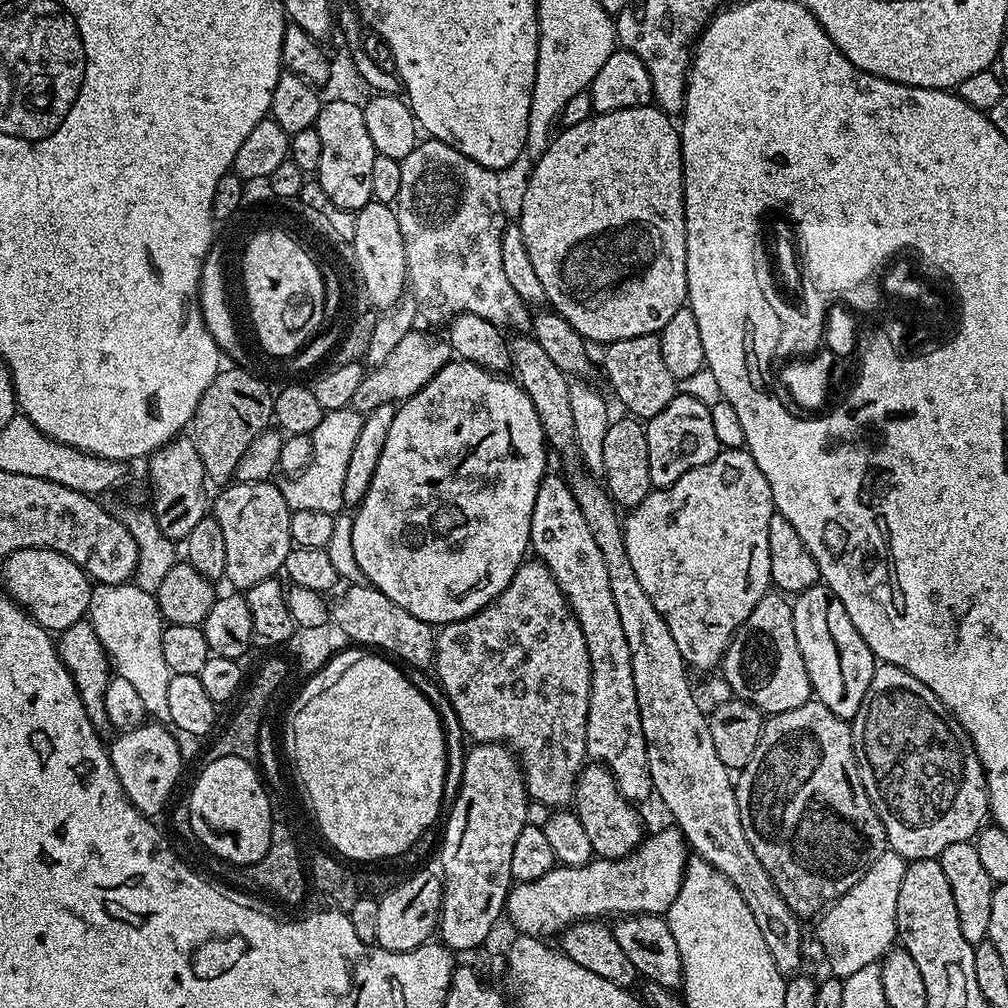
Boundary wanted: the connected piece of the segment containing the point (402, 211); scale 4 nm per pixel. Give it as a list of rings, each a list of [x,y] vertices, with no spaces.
[[[431,138],[417,143],[406,159],[400,161],[402,190],[394,211],[402,230],[402,242],[406,246],[408,283],[410,294],[416,300],[421,317],[432,324],[447,325],[460,313],[478,314],[486,322],[497,326],[513,324],[515,331],[527,333],[530,328],[530,308],[524,299],[514,294],[514,286],[502,270],[502,246],[500,235],[504,233],[506,219],[500,213],[500,180],[493,169],[482,166],[466,154],[454,150],[449,144]]]

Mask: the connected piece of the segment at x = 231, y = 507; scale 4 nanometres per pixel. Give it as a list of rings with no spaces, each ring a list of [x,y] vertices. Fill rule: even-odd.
[[[232,482],[217,492],[220,493],[211,501],[210,512],[222,526],[222,539],[226,542],[226,580],[236,587],[233,589],[247,590],[258,586],[258,582],[273,579],[294,547],[290,534],[293,511],[286,506],[279,483]]]

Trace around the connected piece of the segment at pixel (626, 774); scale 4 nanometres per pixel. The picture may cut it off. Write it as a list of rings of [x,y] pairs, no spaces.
[[[560,474],[552,475],[545,475],[538,486],[538,498],[534,498],[532,503],[534,512],[530,518],[530,548],[558,582],[586,638],[592,671],[586,722],[588,756],[610,770],[618,790],[625,798],[641,802],[648,795],[651,797],[654,789],[648,769],[646,738],[642,734],[642,718],[638,714],[638,698],[634,694],[630,646],[626,646],[622,618],[618,618],[614,594],[610,594],[610,578],[606,578],[602,550],[598,550],[594,534],[590,534],[590,526],[586,526],[586,518],[582,518],[582,510],[578,510],[578,502],[567,479]]]

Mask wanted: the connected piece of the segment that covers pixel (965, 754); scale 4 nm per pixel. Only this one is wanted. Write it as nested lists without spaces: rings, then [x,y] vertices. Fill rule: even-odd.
[[[877,663],[866,698],[862,698],[862,706],[858,706],[858,714],[850,723],[862,786],[866,786],[866,794],[878,818],[882,818],[888,848],[901,861],[935,860],[946,846],[969,842],[985,827],[990,813],[984,767],[972,739],[930,686],[918,682],[914,674],[898,666]]]

